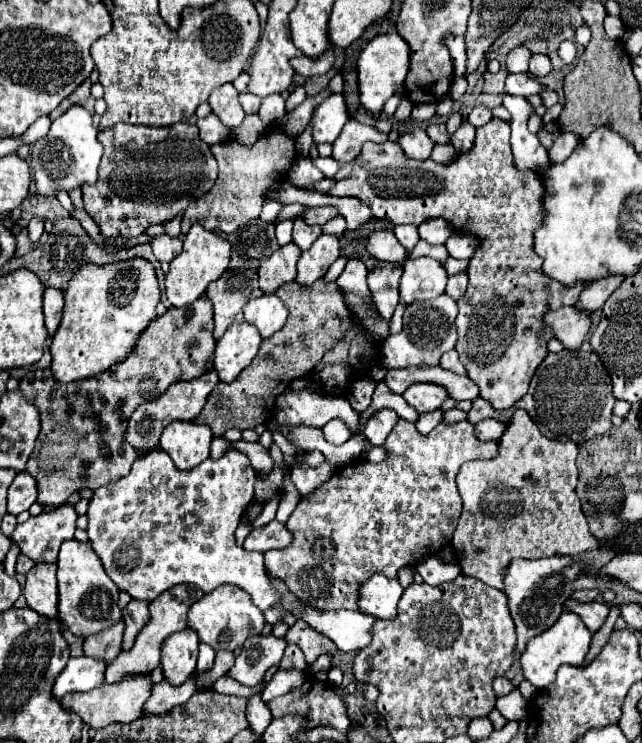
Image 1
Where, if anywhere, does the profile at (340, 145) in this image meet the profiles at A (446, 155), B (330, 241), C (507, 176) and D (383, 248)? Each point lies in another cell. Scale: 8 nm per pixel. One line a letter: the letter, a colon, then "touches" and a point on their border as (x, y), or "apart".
A: apart
B: apart
C: touches (372, 142)
D: apart

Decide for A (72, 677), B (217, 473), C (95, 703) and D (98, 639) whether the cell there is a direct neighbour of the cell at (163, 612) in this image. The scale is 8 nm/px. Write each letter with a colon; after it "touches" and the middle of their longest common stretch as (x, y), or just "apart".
A: touches (105, 672)
B: touches (178, 584)
C: touches (128, 675)
D: touches (115, 656)

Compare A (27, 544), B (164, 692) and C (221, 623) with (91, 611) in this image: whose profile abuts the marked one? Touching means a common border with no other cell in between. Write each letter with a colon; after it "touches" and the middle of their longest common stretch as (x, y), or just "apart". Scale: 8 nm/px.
A: touches (60, 547)
B: apart
C: apart

